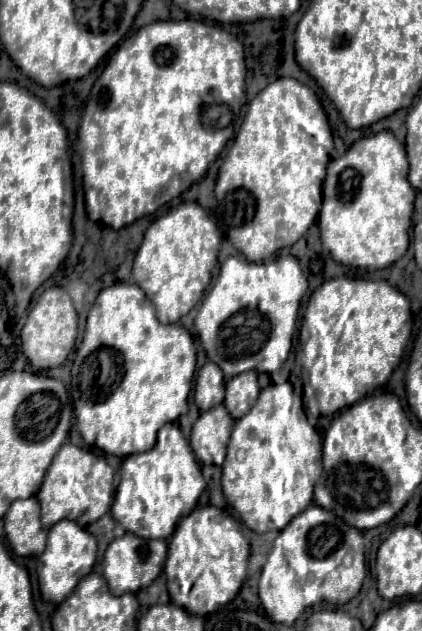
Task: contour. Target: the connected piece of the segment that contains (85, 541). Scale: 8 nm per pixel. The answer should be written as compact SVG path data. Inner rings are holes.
M60 520L48 530L48 544L44 554L40 556L38 562L38 582L40 582L40 592L46 602L60 604L64 598L72 594L72 588L92 572L92 566L96 562L96 538L80 528L72 520Z

